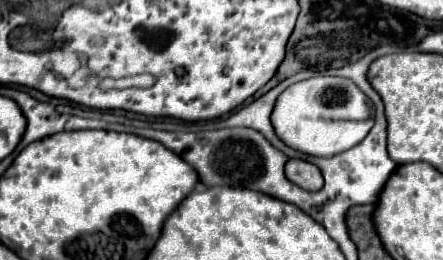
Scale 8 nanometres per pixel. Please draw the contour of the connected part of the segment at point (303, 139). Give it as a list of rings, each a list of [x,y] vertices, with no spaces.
[[[316,75],[312,79],[290,85],[276,101],[272,125],[276,135],[292,149],[316,157],[332,157],[358,145],[374,127],[370,99],[344,77]]]

